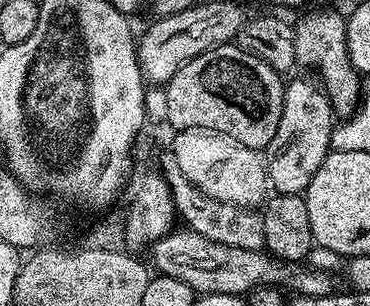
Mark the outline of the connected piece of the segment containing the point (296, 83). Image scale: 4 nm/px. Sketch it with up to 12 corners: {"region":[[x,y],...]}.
{"region":[[319,80],[284,86],[266,150],[276,193],[303,194],[332,149]]}

